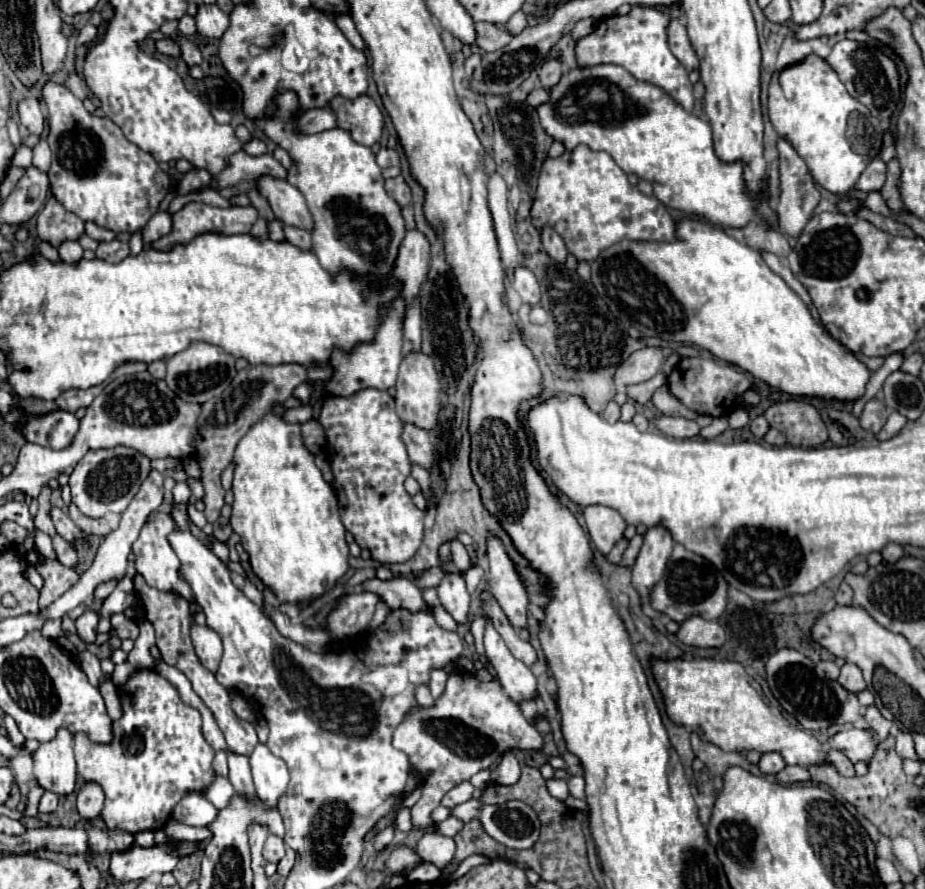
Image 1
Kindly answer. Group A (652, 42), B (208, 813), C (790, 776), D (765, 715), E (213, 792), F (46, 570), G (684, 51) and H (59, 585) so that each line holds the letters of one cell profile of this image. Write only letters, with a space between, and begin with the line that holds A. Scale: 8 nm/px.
A
B
C
D
E
F H
G

